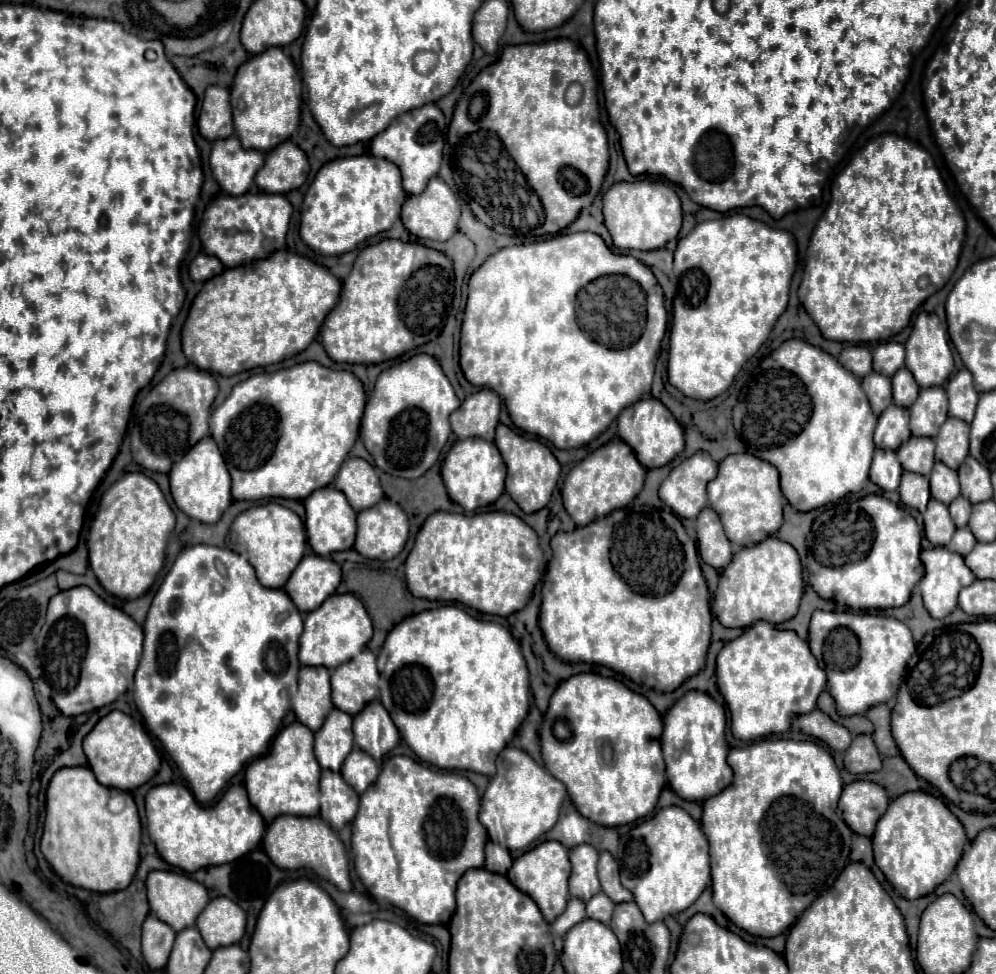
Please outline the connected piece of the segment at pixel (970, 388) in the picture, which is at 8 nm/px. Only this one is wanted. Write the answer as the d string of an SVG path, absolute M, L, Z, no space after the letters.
M960 369L946 385L948 395L948 415L964 419L970 423L974 419L974 409L978 403L978 391L972 383L972 373L968 369Z

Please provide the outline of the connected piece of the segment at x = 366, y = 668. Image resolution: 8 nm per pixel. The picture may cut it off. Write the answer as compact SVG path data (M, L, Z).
M364 649L356 659L330 671L332 679L332 703L348 715L356 715L366 703L378 695L378 669L376 655Z

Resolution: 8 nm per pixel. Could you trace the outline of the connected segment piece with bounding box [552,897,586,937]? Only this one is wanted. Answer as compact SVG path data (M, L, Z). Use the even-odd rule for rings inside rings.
M570 897L568 899L568 907L566 911L552 923L552 933L558 937L564 937L564 933L574 927L576 923L580 923L582 919L586 919L586 911L584 911L584 901Z

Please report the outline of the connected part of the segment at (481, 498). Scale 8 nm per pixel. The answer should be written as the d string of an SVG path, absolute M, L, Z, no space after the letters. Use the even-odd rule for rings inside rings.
M468 437L460 439L452 445L448 455L442 463L442 479L448 489L448 495L452 501L462 505L466 511L474 511L478 507L494 503L502 491L504 491L504 479L506 479L506 467L500 459L500 451L496 451L496 445L490 441L484 441L480 437Z

